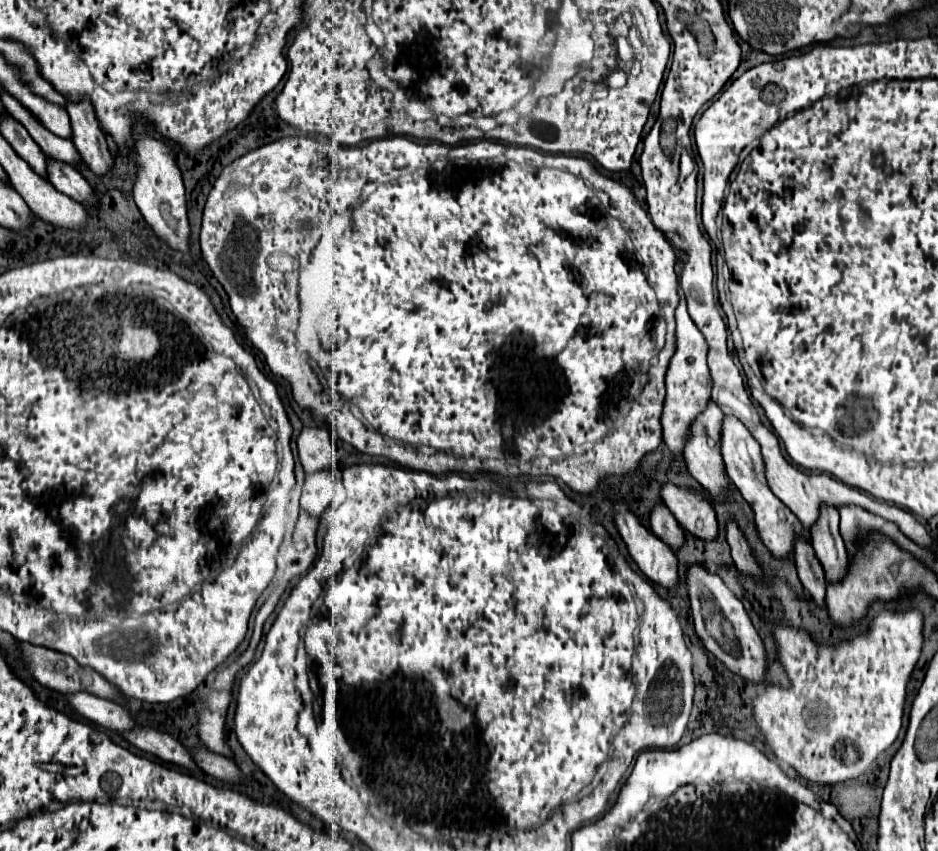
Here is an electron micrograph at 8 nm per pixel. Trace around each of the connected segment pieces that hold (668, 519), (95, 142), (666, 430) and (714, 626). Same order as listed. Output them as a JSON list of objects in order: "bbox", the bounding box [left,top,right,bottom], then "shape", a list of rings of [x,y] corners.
[{"bbox":[651,506,683,548],"shape":[[[657,506],[655,510],[651,510],[651,530],[655,536],[659,536],[663,542],[667,542],[671,548],[677,548],[683,542],[683,530],[679,526],[679,522],[675,520],[675,516],[671,514],[671,510],[667,510],[667,506]]]},{"bbox":[67,96,113,174],"shape":[[[87,96],[79,102],[67,98],[67,112],[73,126],[73,144],[79,154],[95,174],[105,174],[113,166],[113,158],[107,150],[105,134],[99,128],[91,100]]]},{"bbox":[661,276,711,454],"shape":[[[677,276],[677,290],[679,290],[679,306],[675,310],[675,354],[671,356],[667,376],[665,376],[665,386],[667,386],[667,396],[663,402],[663,414],[661,414],[661,426],[663,426],[663,440],[669,446],[673,454],[681,454],[683,450],[683,440],[687,436],[687,426],[691,426],[693,418],[703,412],[703,406],[707,404],[711,396],[711,376],[707,368],[707,344],[695,322],[691,320],[683,296],[683,288],[679,286],[679,276]]]},{"bbox":[685,564,767,680],"shape":[[[693,564],[687,568],[685,584],[695,618],[695,630],[697,636],[703,640],[703,646],[711,654],[715,654],[731,672],[749,680],[763,680],[767,666],[765,648],[741,600],[725,586],[725,582],[717,574],[711,574],[707,568],[703,568],[703,564]]]}]

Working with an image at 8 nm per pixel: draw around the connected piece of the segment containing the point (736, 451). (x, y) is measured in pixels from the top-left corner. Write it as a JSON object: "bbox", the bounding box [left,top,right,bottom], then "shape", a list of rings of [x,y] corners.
{"bbox":[721,416,803,558],"shape":[[[725,416],[721,426],[721,456],[725,462],[725,472],[731,478],[731,482],[737,486],[741,496],[751,504],[755,510],[755,522],[757,530],[761,534],[763,544],[773,552],[777,558],[785,558],[789,550],[793,548],[795,536],[803,530],[803,526],[797,522],[795,514],[769,490],[767,480],[763,476],[763,460],[761,460],[761,448],[751,436],[751,432],[739,422],[735,416]]]}

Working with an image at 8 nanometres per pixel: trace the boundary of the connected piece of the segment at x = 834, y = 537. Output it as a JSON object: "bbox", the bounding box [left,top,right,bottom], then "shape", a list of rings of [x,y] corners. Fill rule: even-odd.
{"bbox":[811,504,847,582],"shape":[[[823,504],[819,518],[811,528],[811,544],[825,568],[829,582],[837,582],[847,574],[847,548],[839,534],[839,512],[835,506]]]}

